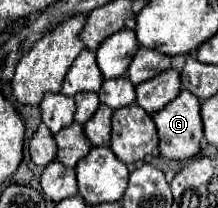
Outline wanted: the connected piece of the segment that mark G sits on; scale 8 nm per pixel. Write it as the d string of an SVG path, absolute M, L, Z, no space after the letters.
M182 90L170 104L152 114L158 136L160 154L168 160L188 160L200 152L202 118L200 100Z

